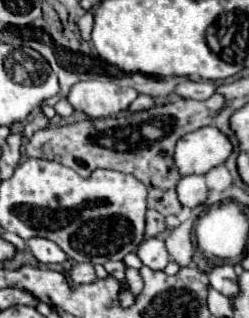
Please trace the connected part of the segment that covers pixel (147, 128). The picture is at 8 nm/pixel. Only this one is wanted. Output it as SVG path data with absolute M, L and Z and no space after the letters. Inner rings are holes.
M213 94L209 100L185 100L179 98L171 104L153 106L141 112L115 114L101 120L83 120L61 128L43 128L33 134L27 144L27 156L57 160L73 168L81 176L89 176L95 168L109 168L123 174L133 174L147 186L147 208L161 212L163 216L179 214L181 202L177 200L175 186L181 178L173 164L173 148L187 132L211 126L215 114L225 106L223 94Z

